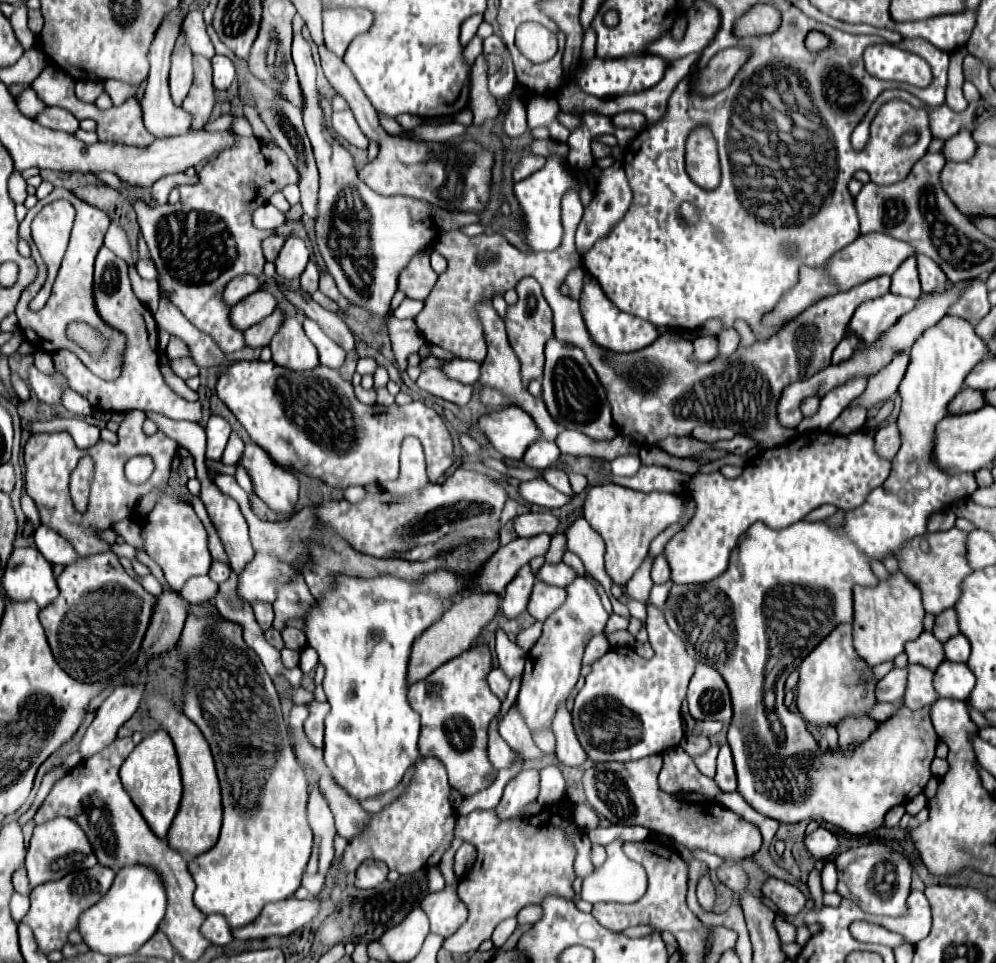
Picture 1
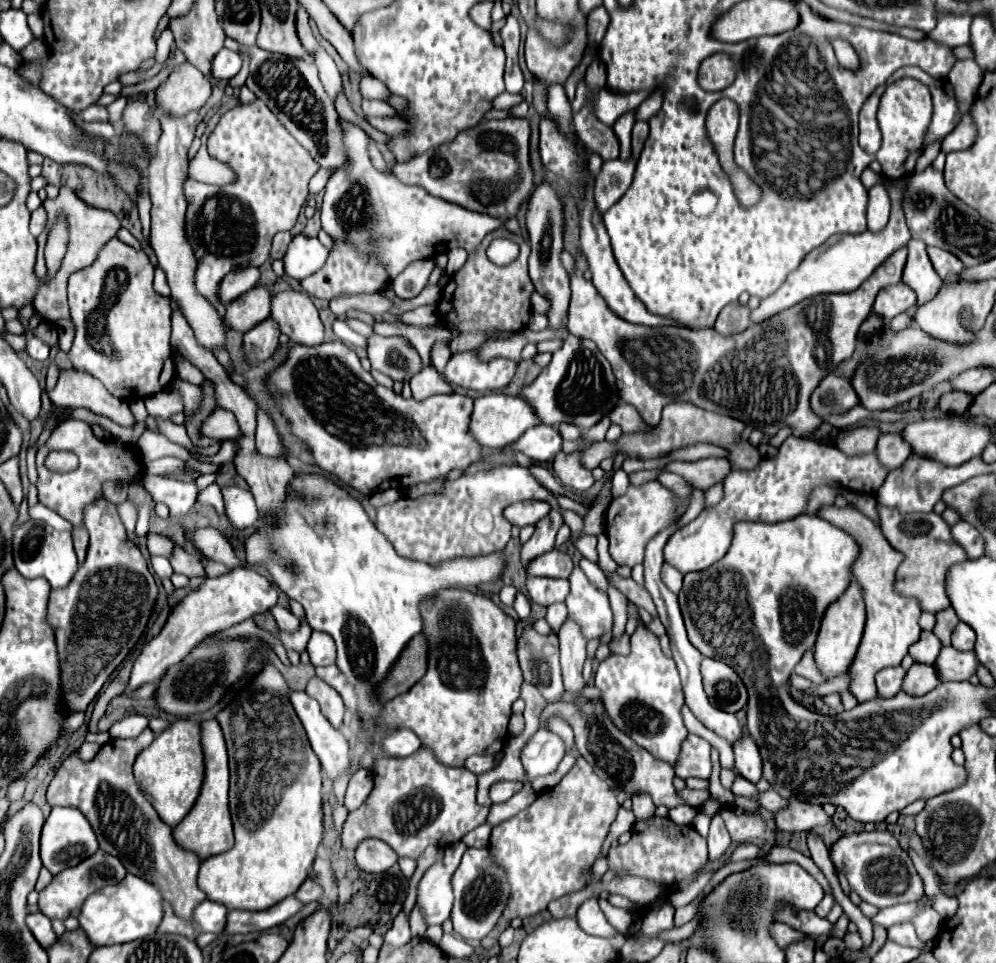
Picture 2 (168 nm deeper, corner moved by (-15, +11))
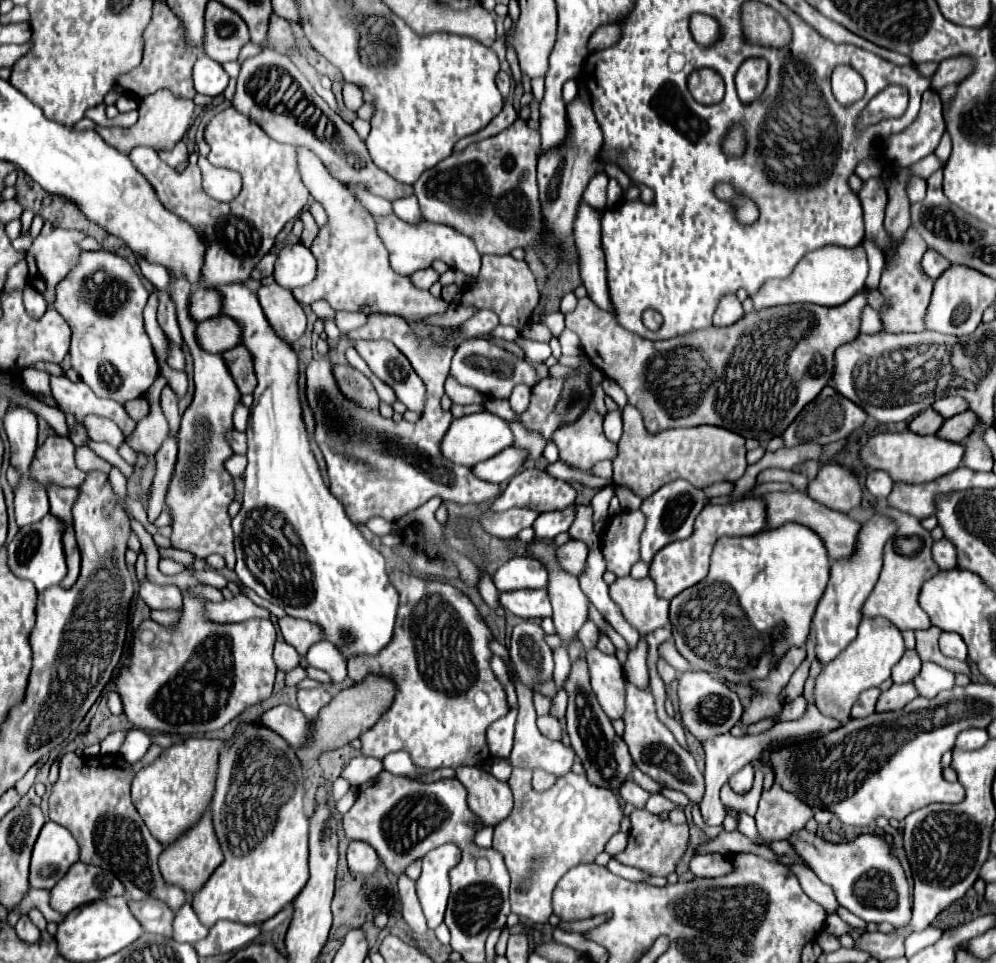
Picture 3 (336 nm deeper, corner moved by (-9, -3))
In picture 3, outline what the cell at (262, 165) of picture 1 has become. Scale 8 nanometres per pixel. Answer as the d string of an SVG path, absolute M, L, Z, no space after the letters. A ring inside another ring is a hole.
M234 107L216 113L204 129L210 145L208 161L218 167L234 169L242 175L242 191L236 199L224 203L210 197L202 183L170 183L170 167L148 147L136 147L128 155L136 169L152 183L166 209L194 223L206 241L206 259L202 275L208 285L244 283L254 265L270 251L282 227L298 217L308 201L308 191L296 167L294 147L270 139L252 119L246 119Z

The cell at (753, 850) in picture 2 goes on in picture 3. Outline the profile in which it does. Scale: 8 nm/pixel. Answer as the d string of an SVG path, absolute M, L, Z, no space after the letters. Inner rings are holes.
M774 783L770 789L762 791L756 825L762 839L788 839L792 833L800 831L812 815L812 809L806 807L798 795L790 795Z

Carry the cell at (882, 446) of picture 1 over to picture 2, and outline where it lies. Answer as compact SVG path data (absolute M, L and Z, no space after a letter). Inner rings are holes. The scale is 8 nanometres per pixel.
M896 431L896 433L886 433L878 439L876 453L880 463L888 465L888 469L896 469L908 459L908 455L912 453L912 447L902 437L902 431Z

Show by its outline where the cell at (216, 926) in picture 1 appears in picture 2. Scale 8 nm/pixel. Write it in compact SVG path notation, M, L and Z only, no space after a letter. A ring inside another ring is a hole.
M206 899L194 911L194 925L200 929L200 933L222 933L228 921L226 917L228 909L224 905Z

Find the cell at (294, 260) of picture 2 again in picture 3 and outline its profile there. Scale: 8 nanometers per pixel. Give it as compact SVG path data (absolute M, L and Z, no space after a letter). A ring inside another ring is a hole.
M302 243L284 245L278 251L274 279L280 287L294 289L310 283L316 275L316 259L308 247Z

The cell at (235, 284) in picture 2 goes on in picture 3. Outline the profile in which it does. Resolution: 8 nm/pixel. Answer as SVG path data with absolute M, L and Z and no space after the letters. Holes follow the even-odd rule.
M196 289L192 291L190 297L190 313L194 315L194 319L204 321L210 319L214 315L220 315L222 309L222 299L216 291L208 291L208 289Z

